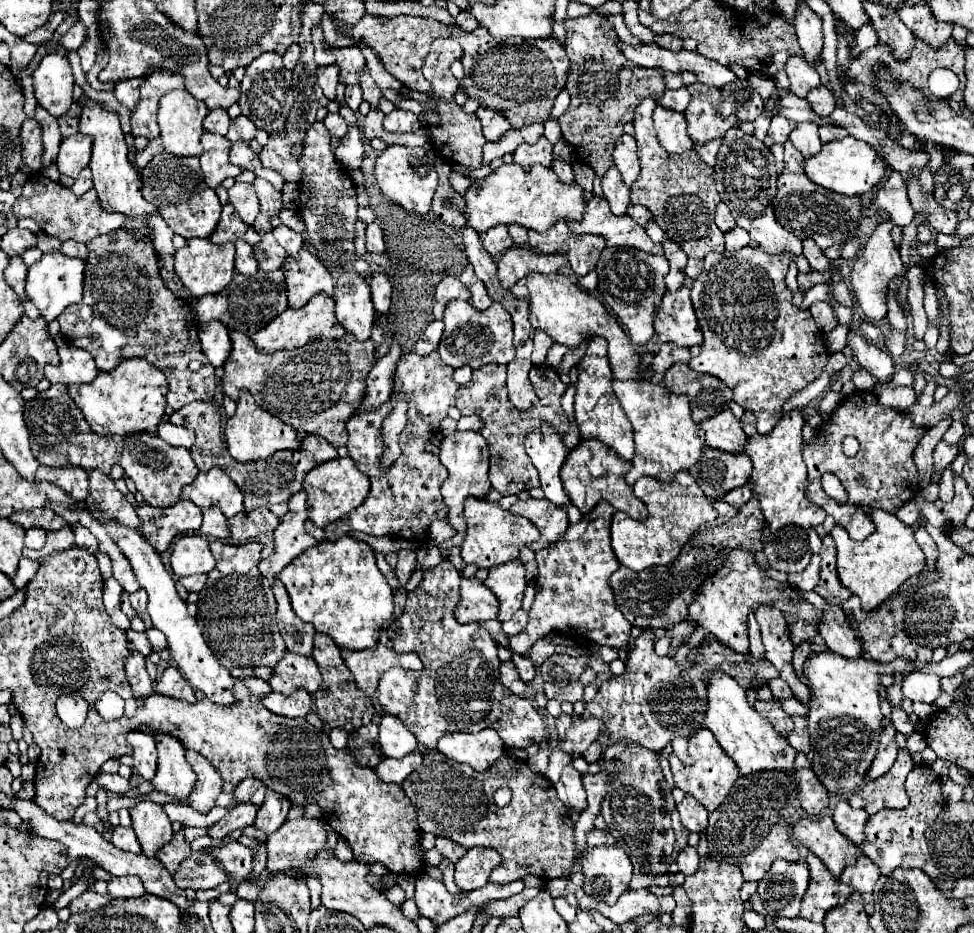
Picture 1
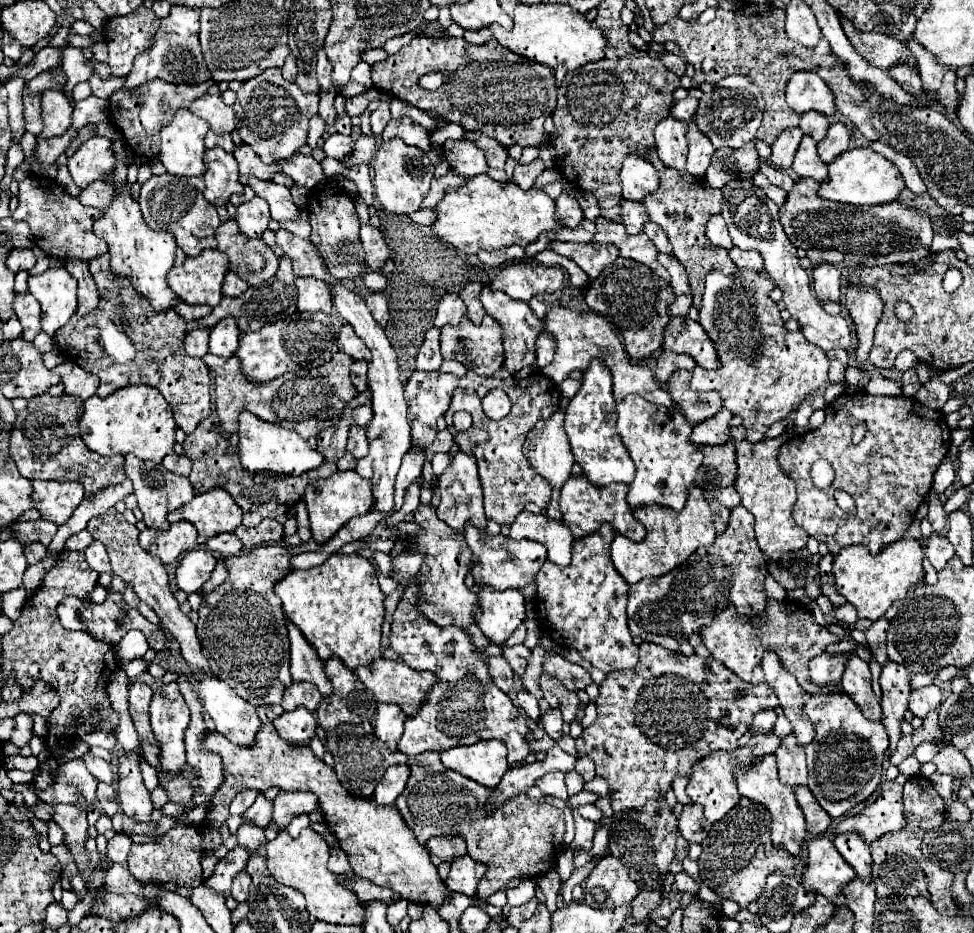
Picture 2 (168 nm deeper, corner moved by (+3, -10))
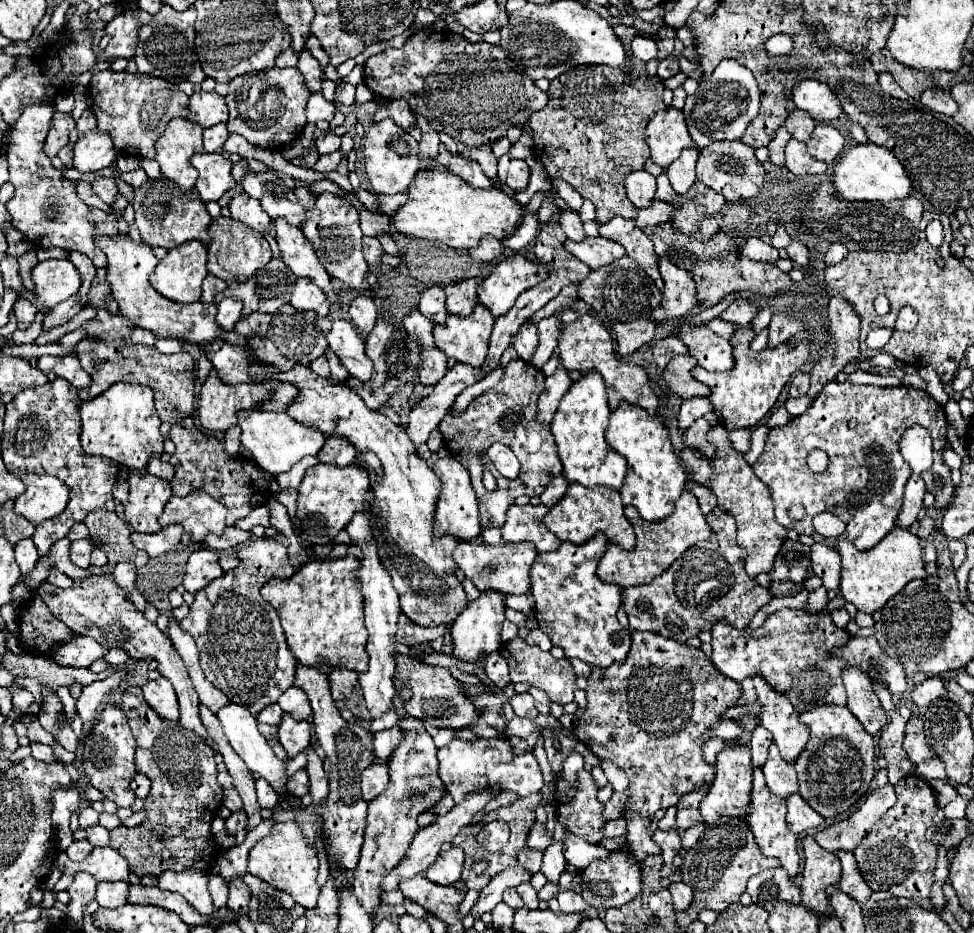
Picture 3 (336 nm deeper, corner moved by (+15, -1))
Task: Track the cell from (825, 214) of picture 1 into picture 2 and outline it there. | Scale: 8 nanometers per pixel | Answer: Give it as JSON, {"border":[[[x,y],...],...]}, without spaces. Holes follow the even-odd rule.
{"border":[[[801,178],[799,182],[795,182],[793,190],[787,196],[785,206],[779,210],[779,220],[785,228],[787,238],[793,242],[795,248],[839,250],[843,254],[879,258],[889,254],[889,236],[895,252],[907,252],[907,250],[931,246],[933,222],[929,214],[919,212],[913,206],[907,206],[903,202],[891,202],[873,208],[829,202],[817,194],[817,188],[819,184],[815,180]]]}

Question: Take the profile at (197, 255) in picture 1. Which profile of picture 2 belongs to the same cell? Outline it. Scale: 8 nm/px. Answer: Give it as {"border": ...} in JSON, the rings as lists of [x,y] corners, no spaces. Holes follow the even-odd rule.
{"border":[[[203,250],[195,258],[187,258],[183,266],[167,272],[169,288],[187,304],[217,306],[223,298],[221,284],[227,274],[229,258],[219,250]]]}

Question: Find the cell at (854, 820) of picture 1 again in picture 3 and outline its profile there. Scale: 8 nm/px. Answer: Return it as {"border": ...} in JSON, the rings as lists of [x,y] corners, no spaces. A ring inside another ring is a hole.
{"border":[[[837,851],[837,857],[839,857],[841,867],[843,867],[841,881],[839,881],[841,891],[845,891],[845,893],[851,895],[859,905],[863,905],[865,899],[867,899],[873,891],[871,891],[871,889],[867,887],[867,883],[863,881],[853,853],[849,853],[849,851]]]}

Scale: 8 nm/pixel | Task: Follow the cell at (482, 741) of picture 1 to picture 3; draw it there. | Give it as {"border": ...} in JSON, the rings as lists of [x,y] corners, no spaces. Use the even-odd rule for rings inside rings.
{"border":[[[453,739],[449,745],[437,751],[439,757],[439,775],[445,783],[449,795],[455,803],[459,803],[469,791],[479,791],[481,787],[493,787],[493,783],[501,783],[503,791],[515,791],[519,797],[529,793],[539,793],[545,787],[541,767],[531,753],[511,757],[511,747],[501,743],[499,739],[475,739],[463,741]]]}

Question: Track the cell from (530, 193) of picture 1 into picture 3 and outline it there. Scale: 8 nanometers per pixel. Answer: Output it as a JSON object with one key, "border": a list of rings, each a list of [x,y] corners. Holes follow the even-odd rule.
{"border":[[[419,171],[411,183],[409,201],[395,213],[395,229],[407,237],[431,239],[453,249],[477,247],[483,235],[507,239],[523,219],[523,205],[499,189],[475,189],[451,171]]]}

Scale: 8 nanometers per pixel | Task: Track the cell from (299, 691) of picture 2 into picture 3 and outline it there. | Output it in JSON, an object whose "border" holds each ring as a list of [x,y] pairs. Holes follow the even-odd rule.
{"border":[[[289,687],[289,691],[285,691],[281,697],[279,697],[279,707],[285,711],[285,713],[291,713],[295,719],[307,719],[311,715],[311,705],[309,705],[309,699],[305,695],[305,691],[301,691],[299,687]]]}

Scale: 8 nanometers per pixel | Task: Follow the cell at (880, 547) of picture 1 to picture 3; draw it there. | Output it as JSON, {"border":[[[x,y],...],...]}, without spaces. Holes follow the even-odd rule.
{"border":[[[895,527],[877,547],[869,551],[859,551],[851,541],[843,539],[837,545],[841,555],[841,583],[839,591],[845,601],[853,603],[857,611],[873,613],[881,609],[895,593],[899,593],[911,579],[925,577],[925,561],[923,561],[923,547],[917,535],[909,529]]]}

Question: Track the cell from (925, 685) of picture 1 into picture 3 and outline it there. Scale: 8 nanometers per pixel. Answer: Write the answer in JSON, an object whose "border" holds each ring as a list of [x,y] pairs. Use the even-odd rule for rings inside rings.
{"border":[[[927,677],[923,683],[915,685],[911,691],[913,703],[917,707],[927,707],[931,705],[935,699],[939,699],[945,693],[945,685],[939,677]]]}

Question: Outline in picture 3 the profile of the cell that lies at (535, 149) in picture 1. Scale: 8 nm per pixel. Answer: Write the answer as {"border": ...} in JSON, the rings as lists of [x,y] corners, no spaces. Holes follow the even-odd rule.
{"border":[[[511,159],[507,185],[515,191],[521,191],[527,187],[527,179],[529,179],[529,165],[525,163],[525,159]]]}

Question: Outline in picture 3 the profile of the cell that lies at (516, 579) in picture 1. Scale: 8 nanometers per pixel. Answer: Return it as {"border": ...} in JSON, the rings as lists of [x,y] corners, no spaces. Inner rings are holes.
{"border":[[[483,591],[475,601],[469,601],[467,607],[457,615],[457,619],[451,625],[451,637],[453,637],[453,655],[463,661],[477,661],[479,655],[493,653],[501,647],[499,631],[505,621],[505,603],[501,591]]]}

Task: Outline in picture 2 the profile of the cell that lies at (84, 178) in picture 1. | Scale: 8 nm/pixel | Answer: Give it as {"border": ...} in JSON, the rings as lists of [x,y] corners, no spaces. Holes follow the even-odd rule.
{"border":[[[93,182],[85,190],[81,190],[79,200],[85,206],[93,206],[93,208],[101,210],[101,208],[105,208],[105,204],[109,204],[109,200],[113,200],[113,192],[109,192],[109,184]]]}

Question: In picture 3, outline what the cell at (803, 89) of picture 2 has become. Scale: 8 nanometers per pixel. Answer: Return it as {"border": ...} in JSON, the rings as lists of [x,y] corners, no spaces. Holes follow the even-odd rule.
{"border":[[[805,79],[795,83],[791,95],[795,107],[807,111],[815,121],[833,121],[843,113],[839,99],[831,93],[829,85],[817,79]]]}

